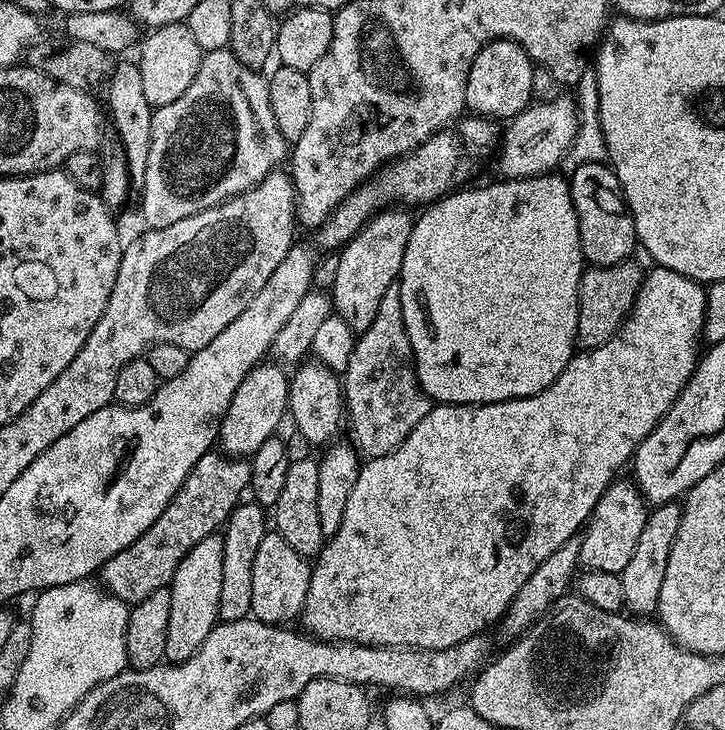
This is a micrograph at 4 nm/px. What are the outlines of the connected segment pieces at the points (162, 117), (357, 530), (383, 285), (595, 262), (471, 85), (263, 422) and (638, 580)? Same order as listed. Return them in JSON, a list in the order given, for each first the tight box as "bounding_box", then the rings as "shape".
[{"bounding_box":[139,48,286,228],"shape":[[[228,48],[203,53],[200,57],[198,74],[194,74],[194,82],[190,82],[186,94],[170,102],[170,106],[162,106],[155,109],[152,114],[152,125],[150,126],[150,158],[146,158],[146,174],[144,175],[144,186],[139,189],[140,212],[144,215],[145,225],[148,228],[165,228],[174,226],[174,222],[182,222],[182,218],[190,218],[207,208],[218,206],[246,190],[250,190],[256,184],[260,184],[267,176],[277,171],[280,164],[286,160],[286,142],[282,138],[282,130],[278,130],[278,122],[274,122],[274,110],[270,110],[270,94],[268,93],[267,79],[259,71],[252,71],[238,62],[234,54]]]},{"bounding_box":[302,267,708,650],"shape":[[[653,267],[644,277],[642,286],[636,295],[634,306],[628,312],[624,324],[602,346],[580,350],[572,360],[546,386],[546,390],[537,396],[527,396],[517,400],[503,400],[493,404],[436,404],[406,434],[402,446],[398,446],[385,456],[373,456],[365,459],[360,466],[358,482],[354,482],[354,491],[346,502],[346,511],[342,513],[342,526],[336,533],[327,537],[320,555],[315,557],[310,591],[306,594],[302,625],[305,633],[318,640],[345,640],[355,644],[385,644],[386,646],[406,646],[407,648],[433,648],[442,650],[446,646],[458,646],[466,638],[488,630],[492,623],[499,621],[508,611],[510,602],[522,582],[558,550],[572,536],[577,535],[588,522],[588,516],[594,510],[598,498],[621,475],[620,467],[631,461],[636,447],[658,426],[658,422],[670,410],[678,394],[696,369],[696,362],[702,355],[702,337],[708,294],[705,285],[691,280],[669,268]]]},{"bounding_box":[330,206,413,333],"shape":[[[391,206],[368,219],[362,230],[350,242],[339,249],[338,274],[330,285],[330,295],[335,315],[350,326],[354,333],[362,333],[374,322],[382,294],[391,284],[397,283],[402,270],[402,258],[406,258],[406,242],[410,242],[413,213],[400,206]]]},{"bounding_box":[570,163,638,266],"shape":[[[607,163],[578,166],[570,174],[570,187],[585,261],[592,266],[614,266],[629,259],[638,248],[636,227],[611,167]]]},{"bounding_box":[465,40,533,122],"shape":[[[492,40],[474,58],[470,78],[466,78],[465,109],[469,113],[507,122],[533,103],[531,72],[533,63],[526,50],[513,40]]]},{"bounding_box":[218,362,289,458],"shape":[[[261,362],[242,378],[242,386],[234,390],[230,406],[220,423],[218,444],[229,457],[250,458],[266,442],[266,438],[277,435],[280,423],[286,420],[288,412],[289,373],[279,363]]]},{"bounding_box":[618,503,682,618],"shape":[[[679,503],[658,504],[649,511],[646,526],[642,526],[642,534],[638,537],[638,546],[634,546],[634,558],[630,558],[630,562],[626,562],[626,570],[618,574],[622,582],[624,608],[629,613],[644,618],[659,609],[662,578],[666,578],[666,562],[670,558],[670,550],[681,522],[682,508]]]}]

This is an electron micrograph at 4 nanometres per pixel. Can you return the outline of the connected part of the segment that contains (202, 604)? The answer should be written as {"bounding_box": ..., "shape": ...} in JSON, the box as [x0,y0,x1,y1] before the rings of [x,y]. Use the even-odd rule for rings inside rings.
{"bounding_box":[164,534,224,664],"shape":[[[217,534],[202,538],[174,570],[170,585],[170,626],[166,626],[166,650],[164,660],[170,664],[186,662],[200,649],[202,642],[214,630],[220,620],[222,598],[222,550],[224,537]]]}

